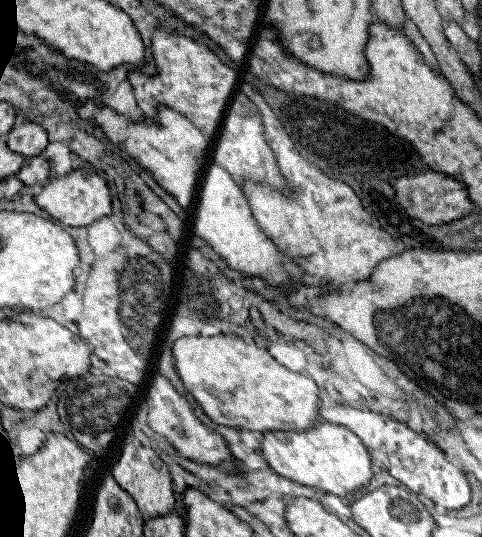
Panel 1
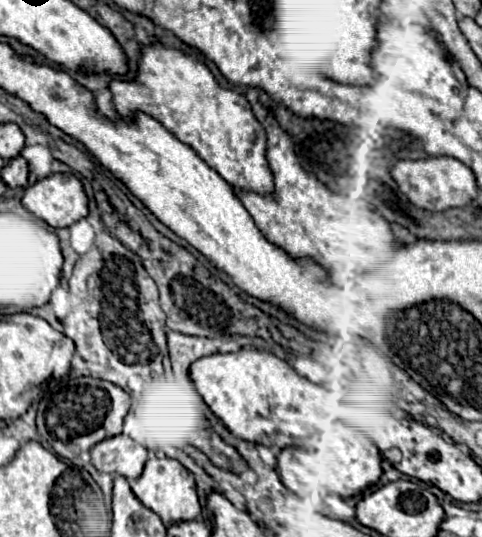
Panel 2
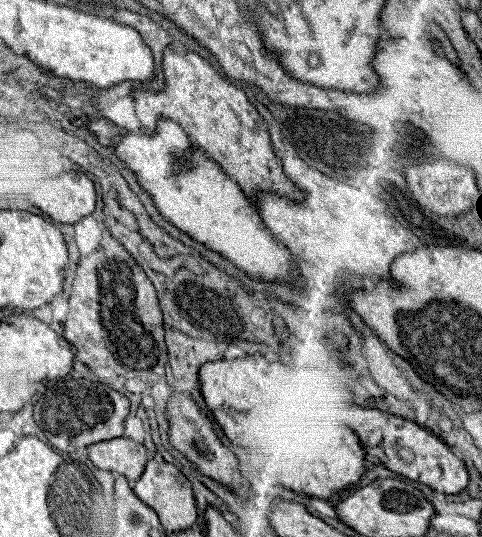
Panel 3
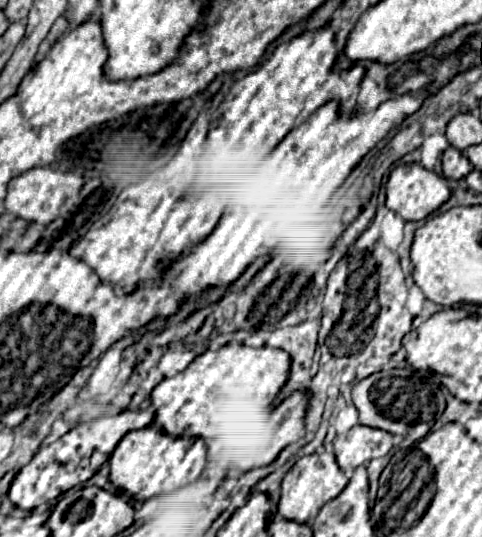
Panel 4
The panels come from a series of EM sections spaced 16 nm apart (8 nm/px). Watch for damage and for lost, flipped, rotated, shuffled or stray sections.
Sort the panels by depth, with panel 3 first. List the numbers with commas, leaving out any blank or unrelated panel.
3, 1, 4, 2

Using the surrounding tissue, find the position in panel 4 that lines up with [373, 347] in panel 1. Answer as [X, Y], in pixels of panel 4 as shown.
[93, 355]

